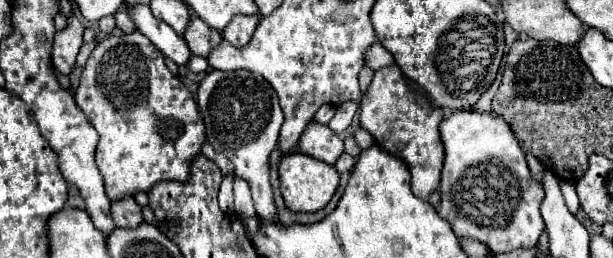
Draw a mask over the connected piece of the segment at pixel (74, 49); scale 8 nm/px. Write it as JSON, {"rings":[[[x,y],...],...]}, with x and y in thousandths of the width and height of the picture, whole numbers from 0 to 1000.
{"rings":[[[111,62],[111,93],[104,116],[91,116],[85,163],[85,248],[108,295],[121,271],[121,233],[134,178],[137,101],[124,62]]]}

